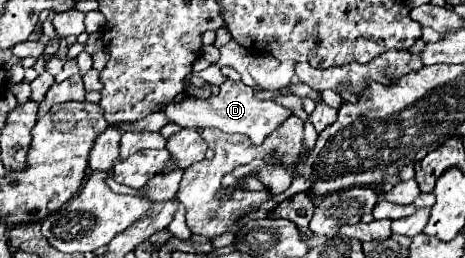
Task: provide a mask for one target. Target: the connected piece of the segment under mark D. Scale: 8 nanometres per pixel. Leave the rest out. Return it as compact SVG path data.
M225 81L219 87L219 95L211 99L187 99L183 103L171 103L163 107L163 113L169 117L171 123L183 125L183 127L195 127L205 129L213 127L223 133L243 133L251 137L255 145L261 145L293 111L285 105L279 105L275 101L261 101L255 97L253 89L243 85L243 81Z

